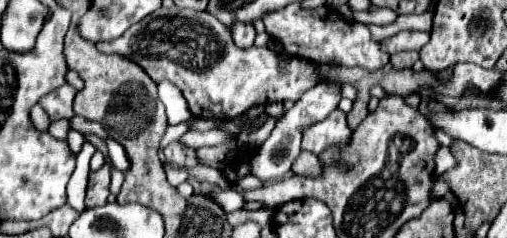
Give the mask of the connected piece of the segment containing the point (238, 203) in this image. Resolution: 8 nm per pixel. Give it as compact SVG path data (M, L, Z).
M218 190L218 192L210 192L208 194L210 198L214 198L214 202L222 202L222 208L232 212L232 210L240 210L244 208L246 204L246 198L238 192L224 192L224 190Z

